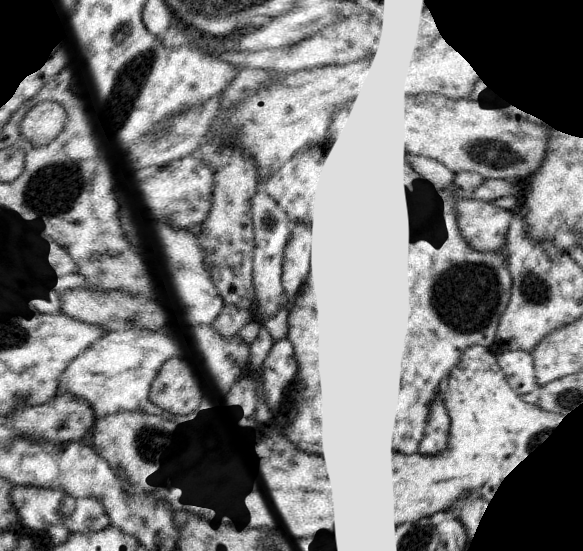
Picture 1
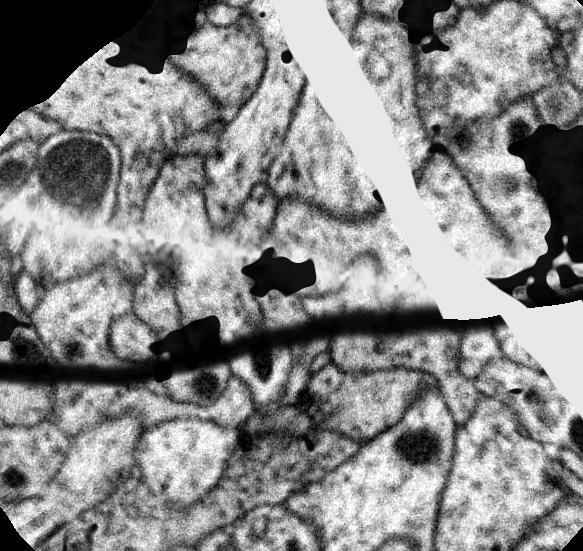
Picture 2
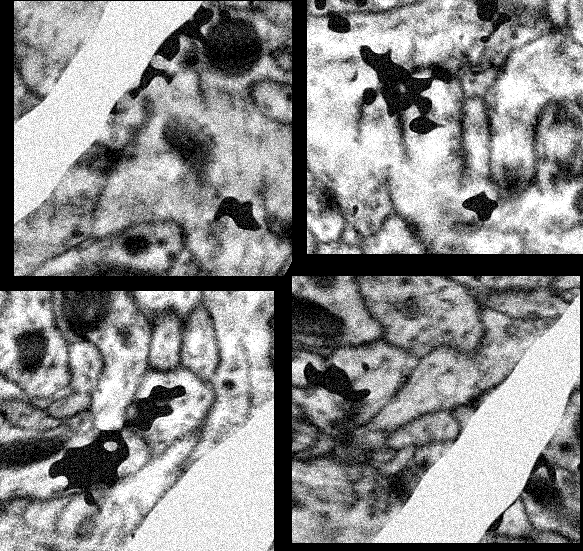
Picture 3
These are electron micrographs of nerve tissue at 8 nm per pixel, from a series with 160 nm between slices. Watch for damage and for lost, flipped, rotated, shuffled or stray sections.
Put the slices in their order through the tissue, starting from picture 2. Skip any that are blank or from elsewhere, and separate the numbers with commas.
2, 3, 1

